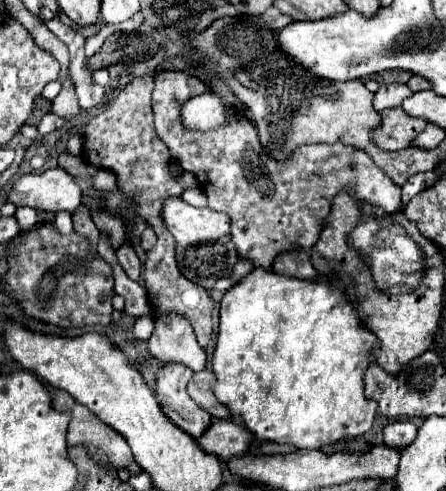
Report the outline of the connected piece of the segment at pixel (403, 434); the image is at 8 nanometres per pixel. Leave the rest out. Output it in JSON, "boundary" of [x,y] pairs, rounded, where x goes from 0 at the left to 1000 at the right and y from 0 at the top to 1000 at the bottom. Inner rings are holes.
{"boundary":[[[895,855],[895,859],[881,859],[881,864],[863,868],[863,880],[859,884],[863,884],[863,904],[868,908],[904,916],[904,912],[913,912],[930,896],[935,868],[922,864],[922,859]]]}

